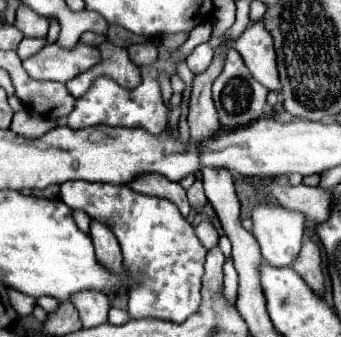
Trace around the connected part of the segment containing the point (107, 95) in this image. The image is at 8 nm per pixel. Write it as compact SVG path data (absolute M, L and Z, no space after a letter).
M157 59L155 65L145 67L145 69L155 69L155 71L143 71L141 85L137 85L131 91L113 85L113 81L107 77L95 79L91 89L81 99L75 101L75 109L69 113L65 123L71 129L85 129L85 127L103 123L103 125L111 125L111 127L143 127L153 135L163 133L167 127L167 107L163 105L157 77L159 77L159 71L165 71L167 75L171 75L175 71L175 63Z

